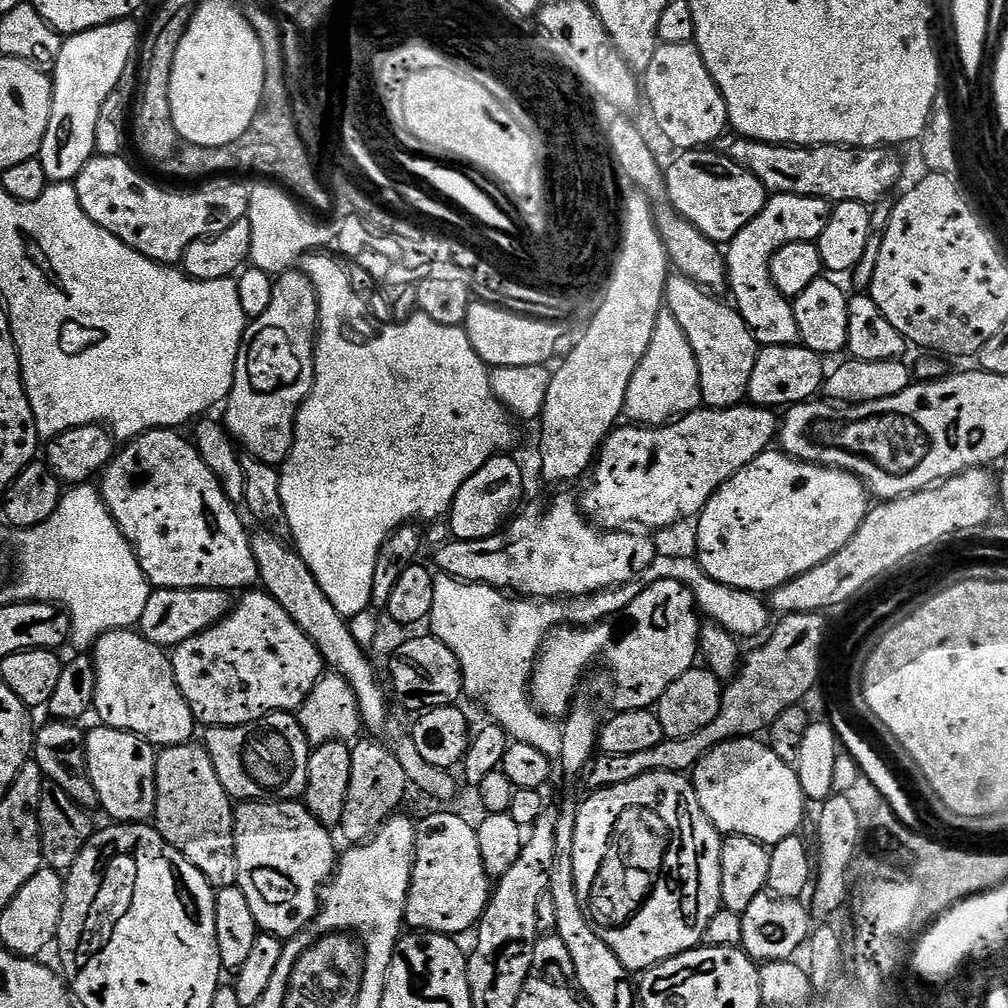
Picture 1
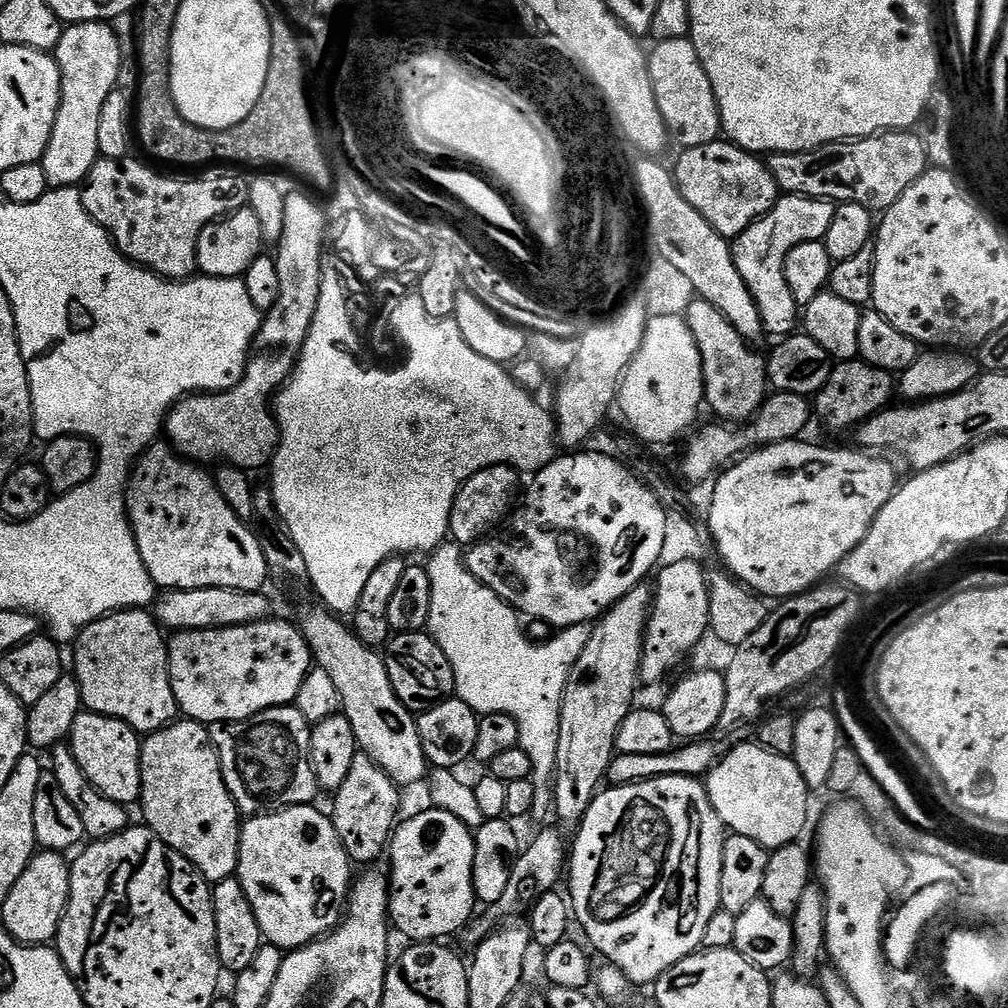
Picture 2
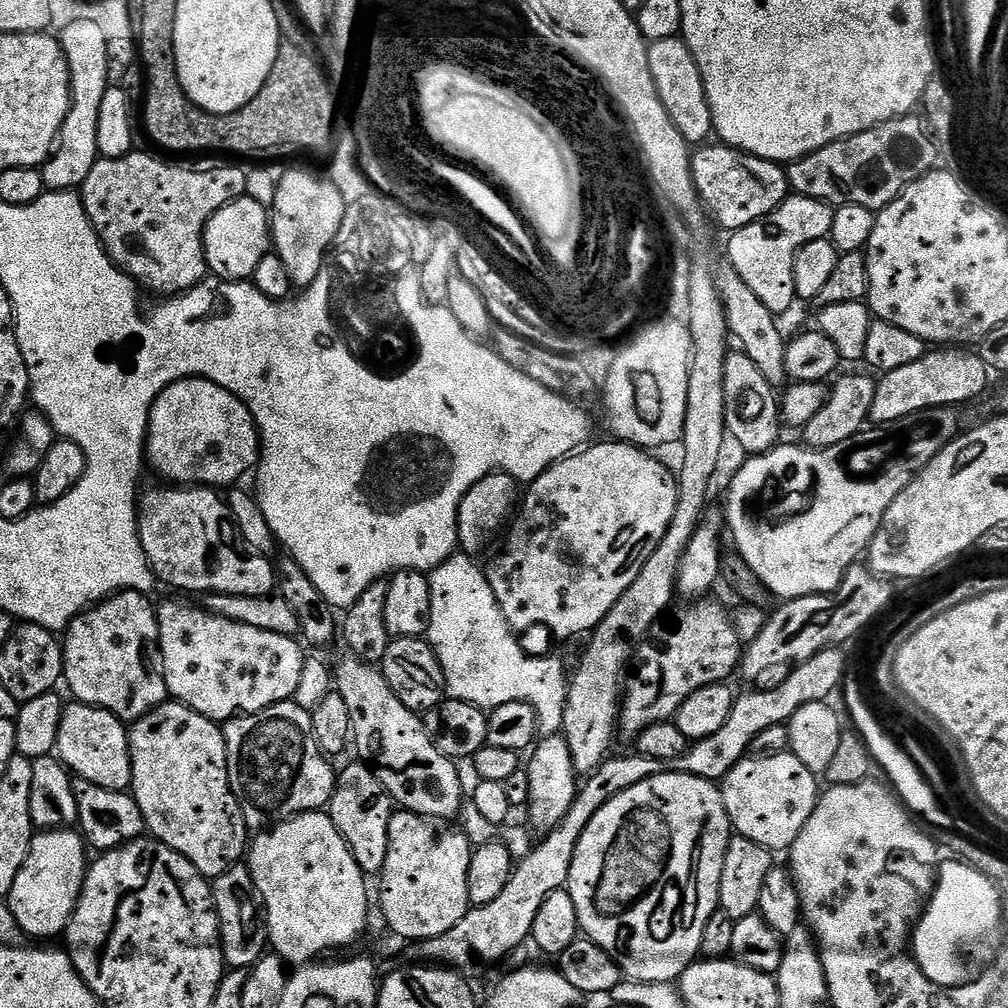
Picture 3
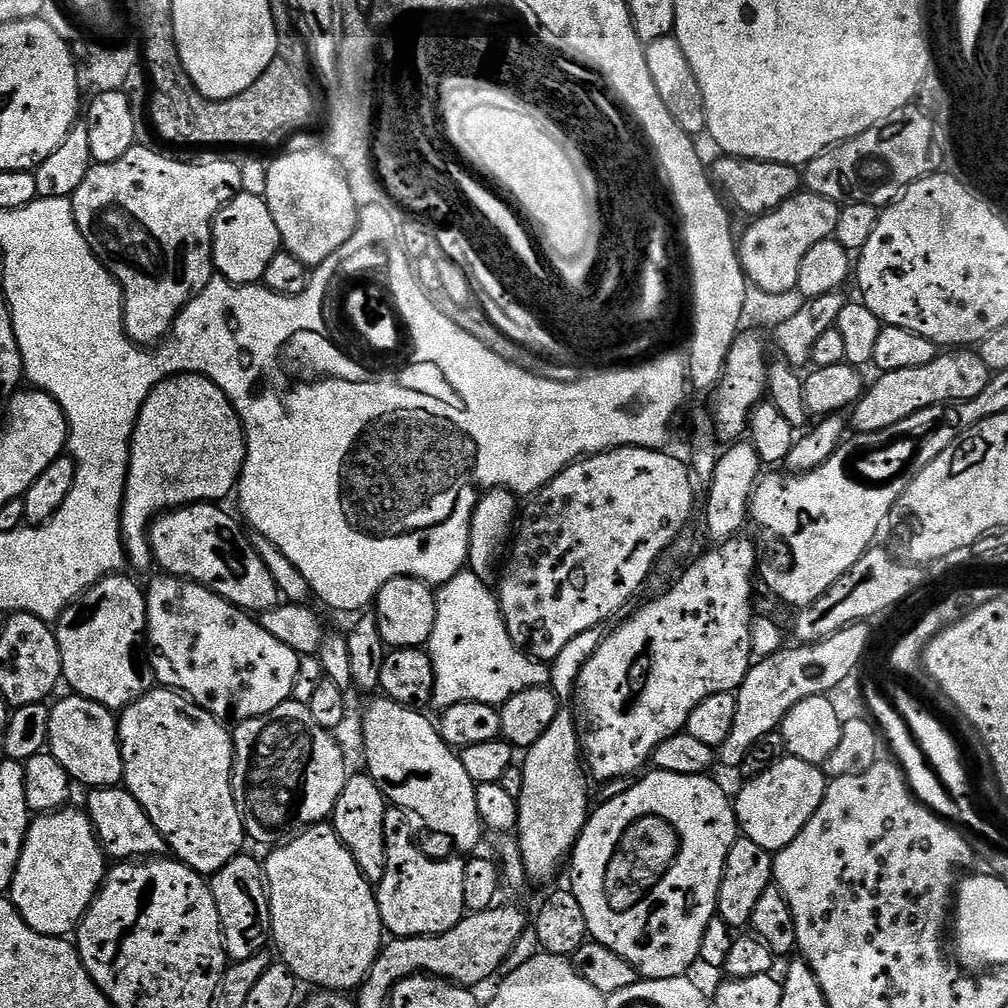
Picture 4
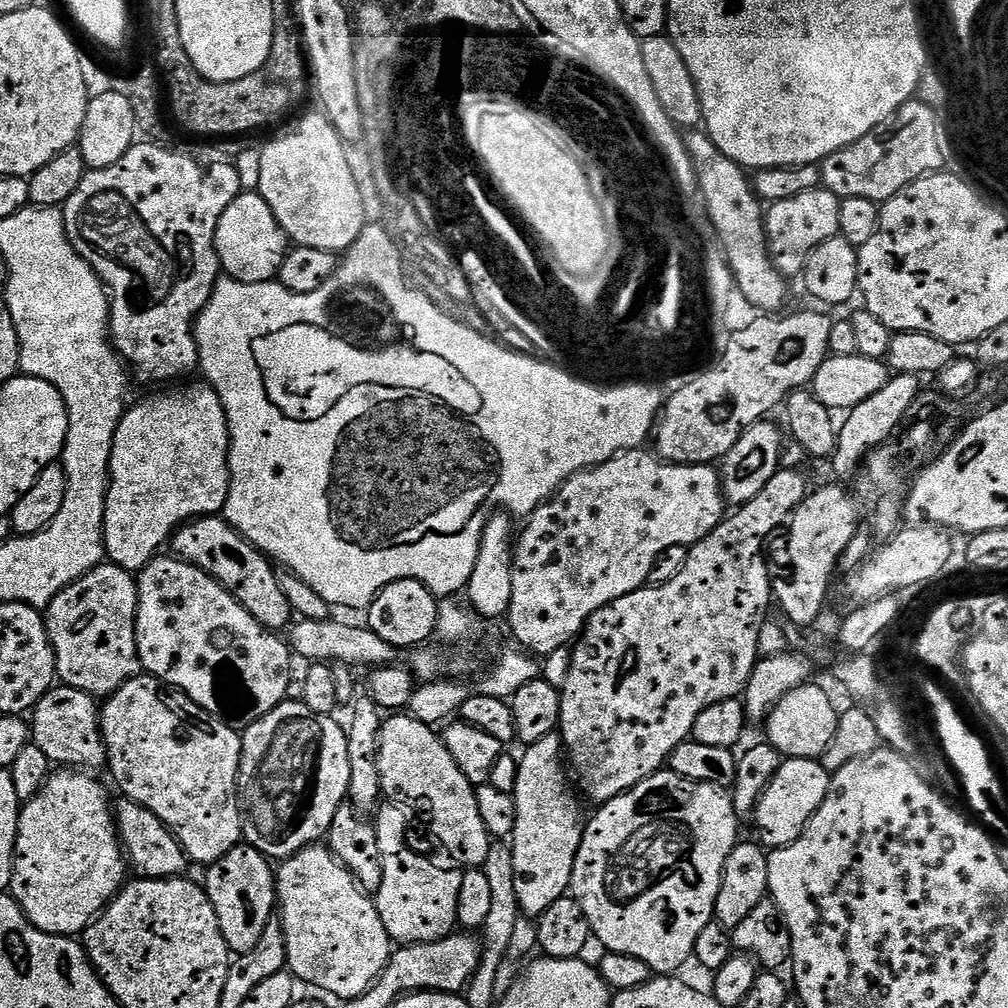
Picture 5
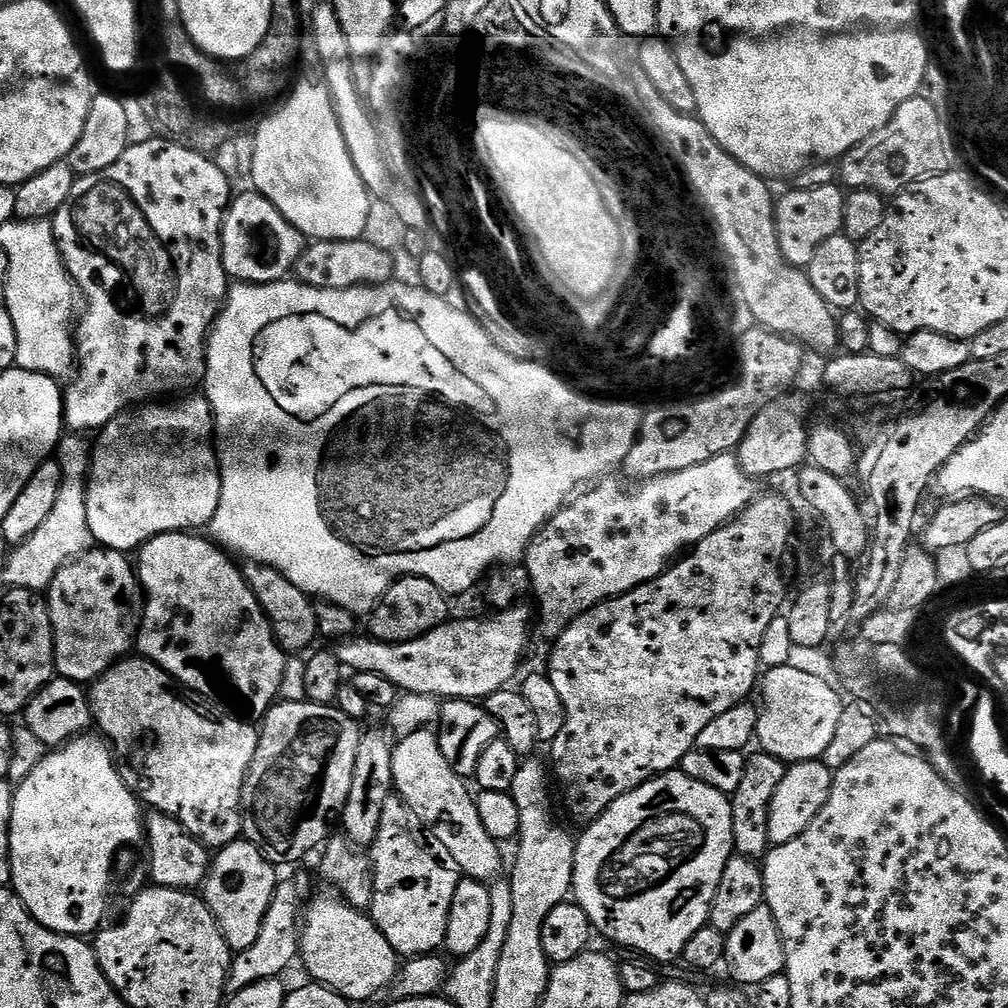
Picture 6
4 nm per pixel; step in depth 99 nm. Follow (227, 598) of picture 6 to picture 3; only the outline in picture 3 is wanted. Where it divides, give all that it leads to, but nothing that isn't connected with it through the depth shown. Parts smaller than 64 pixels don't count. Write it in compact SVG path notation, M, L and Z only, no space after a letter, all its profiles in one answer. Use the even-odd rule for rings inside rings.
M168 600L158 608L160 618L160 658L164 669L164 681L173 701L193 708L198 714L217 722L227 722L234 716L260 712L275 704L291 701L302 679L302 666L306 653L291 636L270 634L254 630L254 626L242 626L221 616L215 616L203 607L191 608Z

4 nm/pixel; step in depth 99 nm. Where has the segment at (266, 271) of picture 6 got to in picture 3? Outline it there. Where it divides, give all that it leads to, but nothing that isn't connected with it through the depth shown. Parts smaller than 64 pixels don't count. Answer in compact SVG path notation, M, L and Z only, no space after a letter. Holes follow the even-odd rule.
M243 195L215 212L204 228L204 257L215 279L248 282L255 277L258 262L273 251L270 212L254 198Z

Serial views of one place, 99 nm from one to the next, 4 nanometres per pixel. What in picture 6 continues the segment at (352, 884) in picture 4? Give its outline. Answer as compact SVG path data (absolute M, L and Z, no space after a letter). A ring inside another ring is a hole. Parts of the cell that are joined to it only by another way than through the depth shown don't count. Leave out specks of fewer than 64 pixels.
M339 894L331 895L320 897L317 895L307 905L302 917L299 959L302 964L304 960L304 968L312 975L309 977L315 983L324 984L350 1002L368 1000L375 992L380 992L383 988L385 991L395 980L398 971L396 951L392 949L390 942L386 942L386 938L380 933L378 926L372 921L371 915L367 911L350 906L344 900L344 897Z

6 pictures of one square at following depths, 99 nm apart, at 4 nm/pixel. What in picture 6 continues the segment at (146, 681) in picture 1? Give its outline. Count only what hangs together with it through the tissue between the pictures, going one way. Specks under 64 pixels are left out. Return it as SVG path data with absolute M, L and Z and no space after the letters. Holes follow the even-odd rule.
M96 546L54 574L54 582L46 589L46 599L52 619L52 641L56 644L56 671L63 679L87 685L129 655L128 647L131 644L133 647L134 636L128 633L128 607L132 604L132 595L138 592L138 572L133 561L131 564L128 560L131 559L125 553Z

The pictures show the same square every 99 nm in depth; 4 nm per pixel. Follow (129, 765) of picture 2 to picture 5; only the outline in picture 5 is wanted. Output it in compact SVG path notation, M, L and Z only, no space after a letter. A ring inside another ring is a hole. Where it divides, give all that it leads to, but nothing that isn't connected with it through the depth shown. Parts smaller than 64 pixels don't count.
M54 686L30 713L30 740L56 766L73 770L96 770L108 763L108 750L100 732L100 708L97 697L77 688Z

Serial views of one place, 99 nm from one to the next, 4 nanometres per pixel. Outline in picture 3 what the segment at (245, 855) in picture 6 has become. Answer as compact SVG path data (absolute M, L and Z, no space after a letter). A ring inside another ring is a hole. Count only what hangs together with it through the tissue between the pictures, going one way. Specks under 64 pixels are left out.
M243 863L235 864L226 874L211 881L212 897L220 919L220 946L224 949L224 962L232 970L248 970L259 962L269 947L268 922L264 919L264 903L254 878Z

